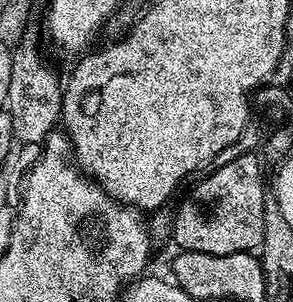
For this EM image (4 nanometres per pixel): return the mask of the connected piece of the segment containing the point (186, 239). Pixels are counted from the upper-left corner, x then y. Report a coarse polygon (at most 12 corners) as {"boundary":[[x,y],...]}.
{"boundary":[[252,155],[212,171],[172,216],[180,251],[255,252],[264,171]]}

